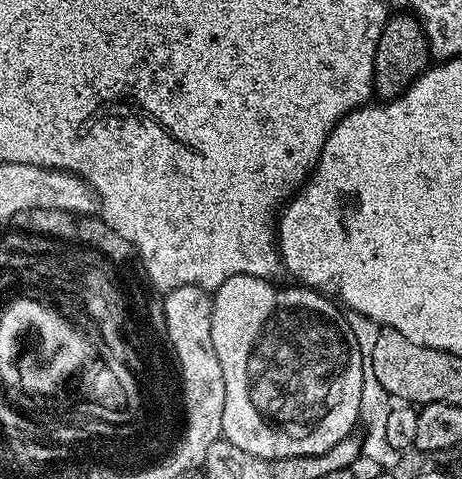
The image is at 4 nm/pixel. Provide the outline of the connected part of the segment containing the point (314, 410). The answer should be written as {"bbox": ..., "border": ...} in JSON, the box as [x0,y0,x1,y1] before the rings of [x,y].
{"bbox":[213,275,364,461],"border":[[[236,275],[213,290],[213,343],[220,359],[220,371],[224,371],[222,437],[225,440],[231,441],[236,447],[240,447],[240,451],[248,451],[248,455],[256,455],[265,461],[292,459],[293,457],[315,457],[321,453],[326,453],[332,447],[336,447],[336,443],[340,443],[345,437],[351,436],[355,432],[354,424],[356,426],[359,424],[360,395],[362,394],[362,384],[364,383],[360,347],[356,347],[356,335],[352,335],[350,322],[344,316],[343,310],[329,296],[323,295],[321,292],[309,287],[281,289],[280,286],[274,284],[278,283],[265,277]]]}

